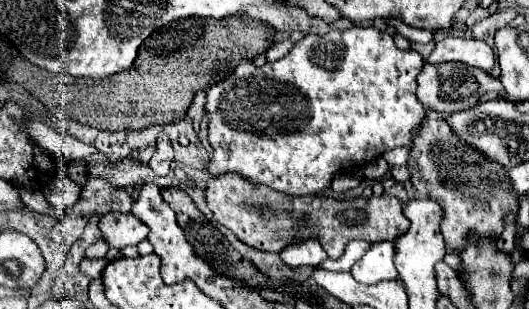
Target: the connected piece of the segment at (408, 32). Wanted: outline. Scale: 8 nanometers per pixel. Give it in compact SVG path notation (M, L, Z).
M384 18L383 20L387 24L394 26L394 28L396 28L396 30L398 31L397 33L404 36L411 43L412 42L428 43L433 39L433 32L432 31L412 28L412 27L404 24L404 22L402 22L401 20L398 20L395 18L390 18L390 19Z

